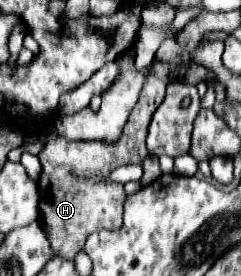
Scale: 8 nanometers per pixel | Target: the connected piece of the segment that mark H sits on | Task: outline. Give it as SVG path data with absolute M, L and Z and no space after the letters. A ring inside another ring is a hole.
M147 78L147 86L143 86L139 100L135 108L129 114L129 120L123 128L121 138L115 144L105 142L71 142L65 138L51 138L45 148L39 154L43 172L37 182L39 194L41 194L41 216L49 230L49 242L55 252L55 256L73 260L77 252L83 250L85 240L95 230L117 230L121 226L123 218L123 202L125 202L125 190L123 184L109 184L105 178L111 170L123 166L123 164L137 164L143 162L147 156L145 138L147 138L147 126L151 122L153 112L165 98L165 82L159 78ZM101 172L101 180L93 182L91 178Z

